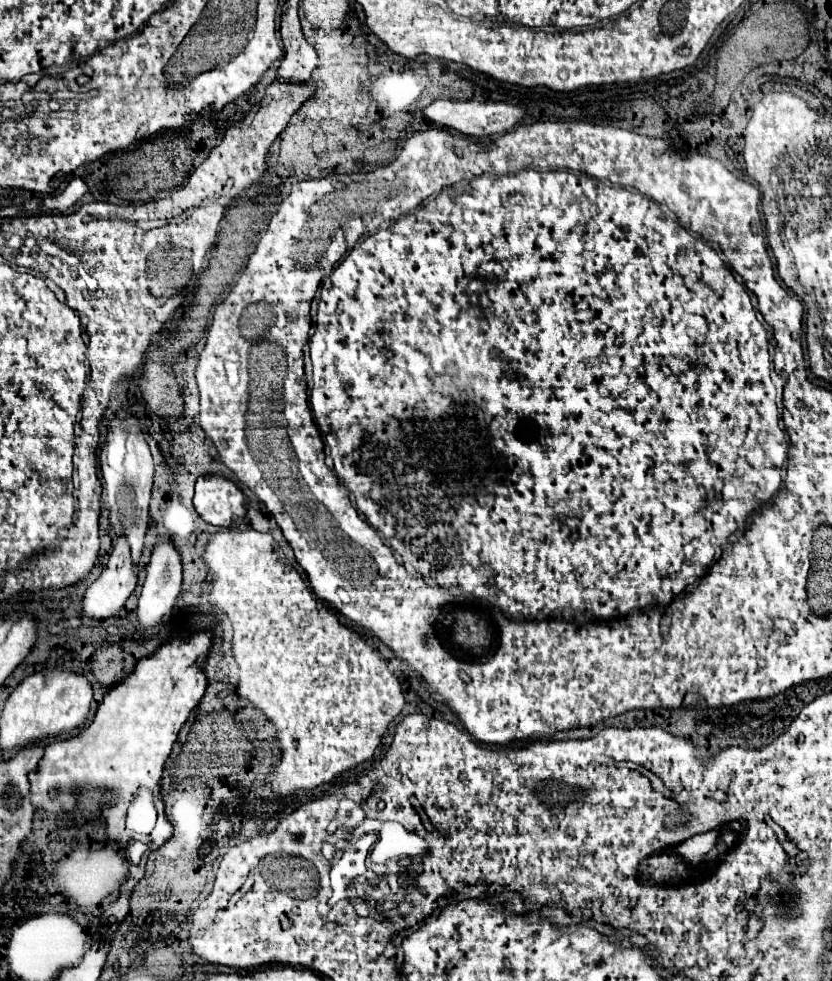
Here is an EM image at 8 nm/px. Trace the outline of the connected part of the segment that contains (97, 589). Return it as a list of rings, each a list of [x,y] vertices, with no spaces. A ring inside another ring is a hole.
[[[121,537],[109,557],[103,573],[87,587],[83,597],[83,613],[93,621],[105,621],[117,615],[137,585],[129,557],[129,543]]]

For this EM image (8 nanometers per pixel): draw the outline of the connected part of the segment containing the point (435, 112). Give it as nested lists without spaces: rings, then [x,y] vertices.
[[[437,99],[431,105],[423,107],[423,117],[429,119],[431,123],[439,125],[439,127],[449,127],[449,129],[455,129],[463,135],[485,137],[485,135],[509,131],[517,121],[521,121],[523,111],[515,105],[509,105],[509,103],[479,103],[479,101],[443,101],[443,99]]]

